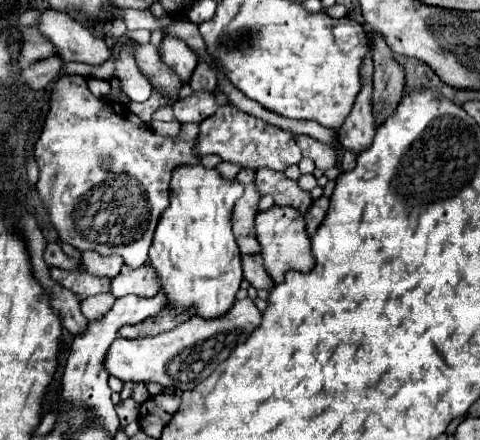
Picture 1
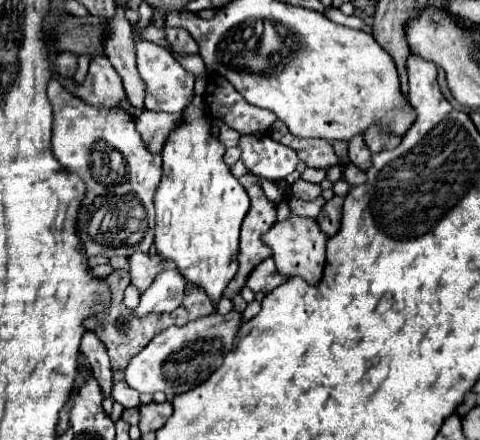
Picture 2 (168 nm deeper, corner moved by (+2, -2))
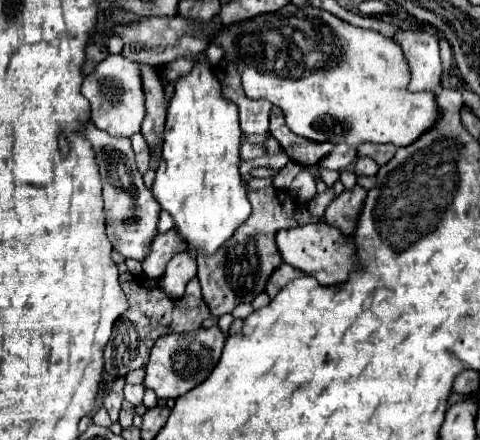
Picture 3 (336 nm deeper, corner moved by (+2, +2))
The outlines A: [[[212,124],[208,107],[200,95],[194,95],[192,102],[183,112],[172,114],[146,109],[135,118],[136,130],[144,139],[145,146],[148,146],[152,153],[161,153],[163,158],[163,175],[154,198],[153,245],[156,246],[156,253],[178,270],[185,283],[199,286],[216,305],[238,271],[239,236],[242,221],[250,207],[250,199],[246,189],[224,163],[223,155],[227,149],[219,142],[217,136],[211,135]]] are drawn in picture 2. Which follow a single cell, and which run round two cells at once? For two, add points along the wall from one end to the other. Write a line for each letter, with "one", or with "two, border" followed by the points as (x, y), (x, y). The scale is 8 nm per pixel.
A: two, border (183, 112), (180, 121), (163, 143), (161, 152)

